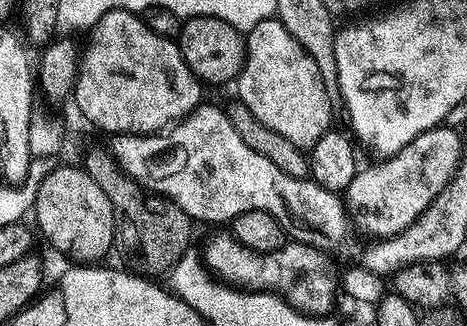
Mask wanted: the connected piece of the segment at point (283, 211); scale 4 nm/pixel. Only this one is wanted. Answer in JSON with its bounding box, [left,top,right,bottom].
[111,103,351,251]

